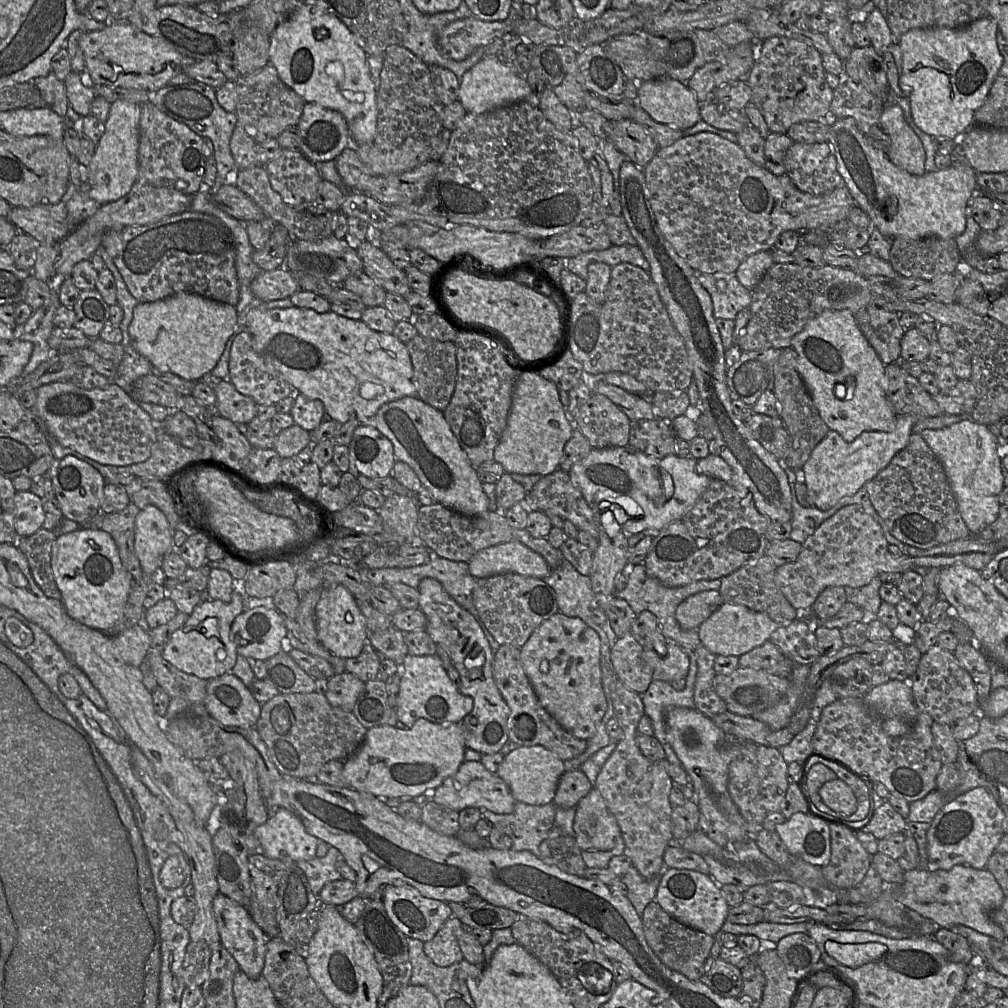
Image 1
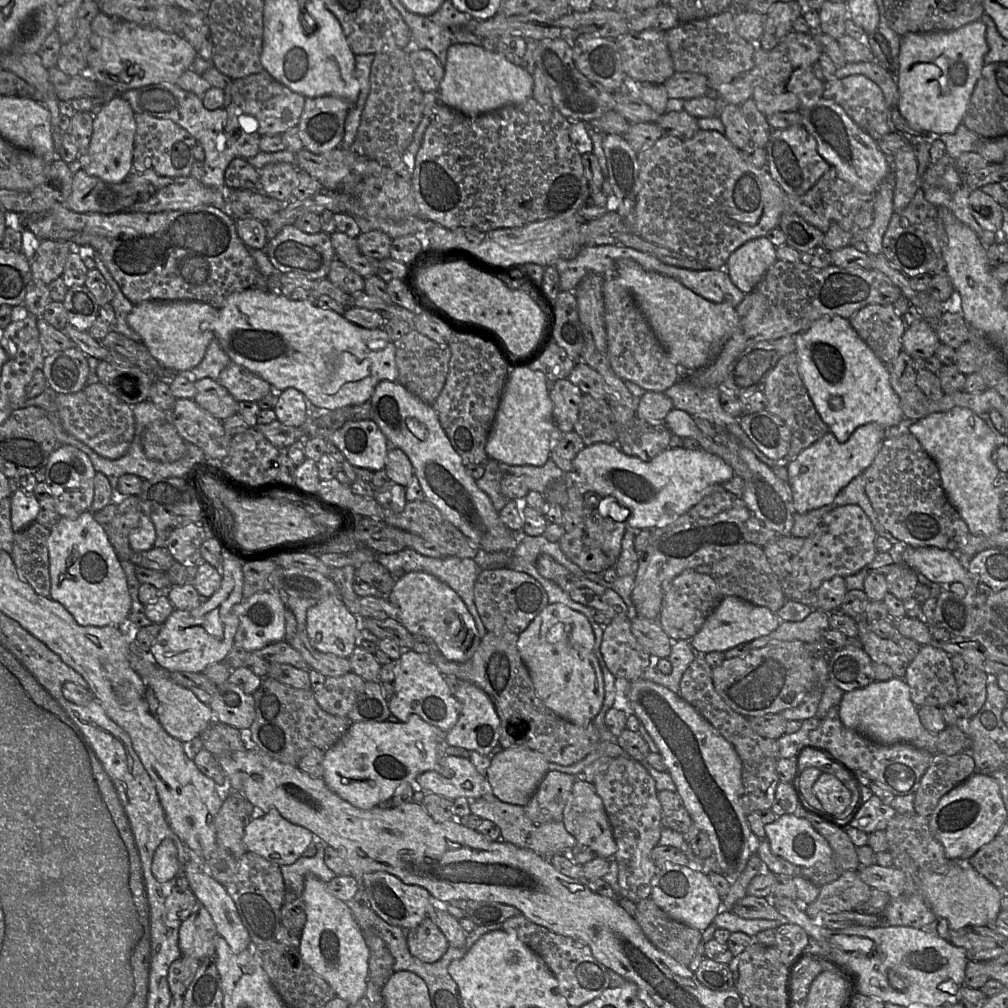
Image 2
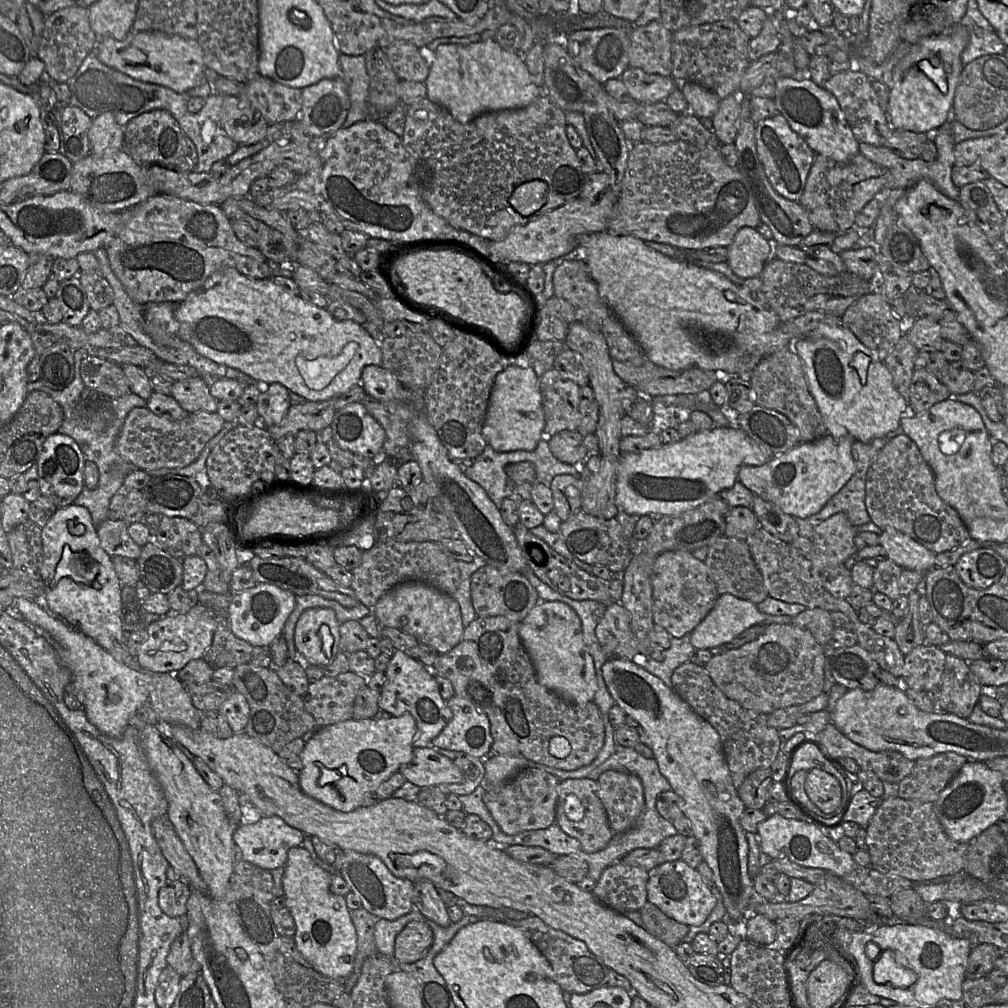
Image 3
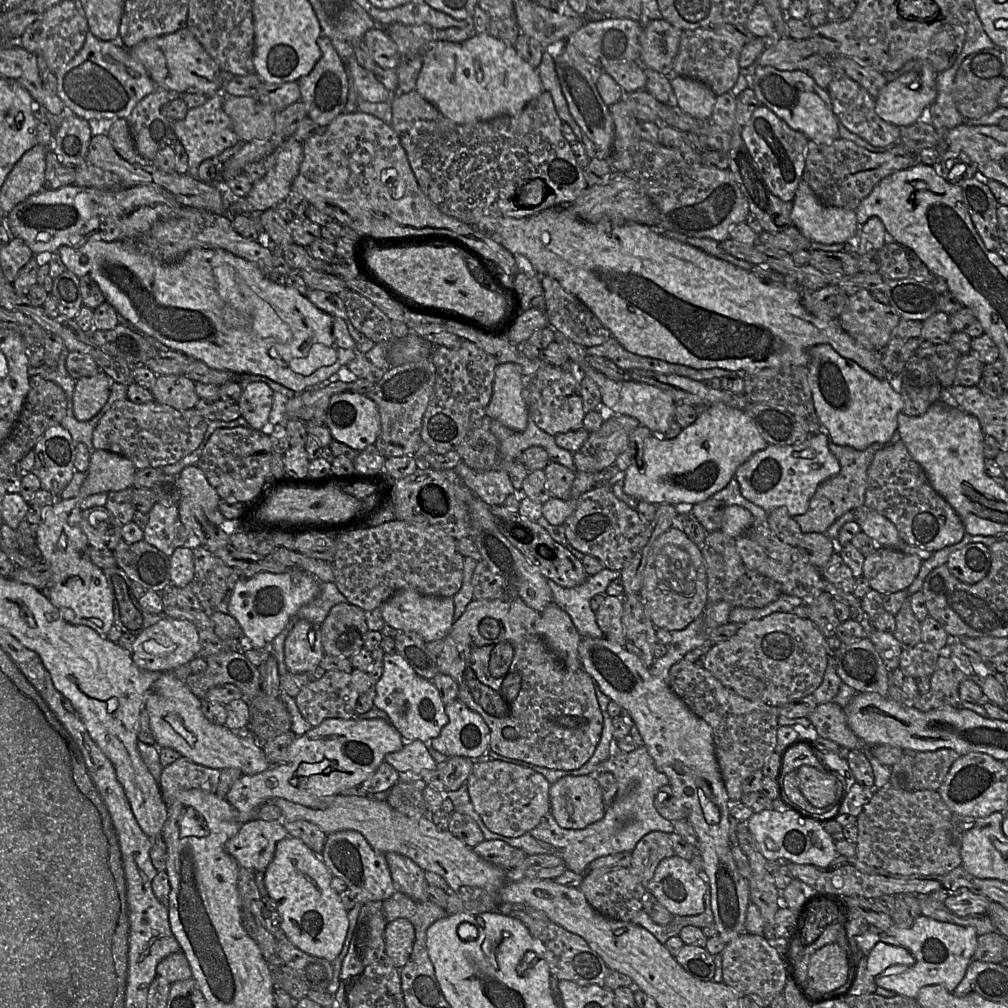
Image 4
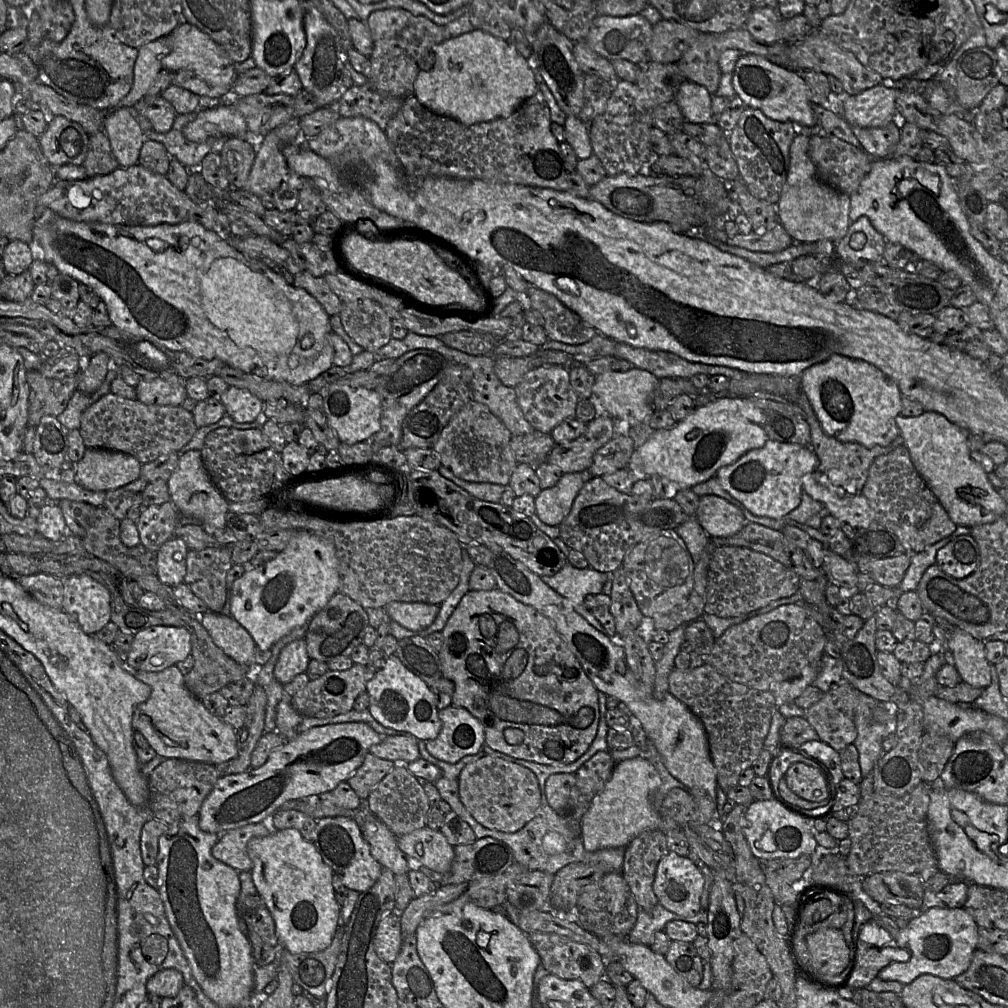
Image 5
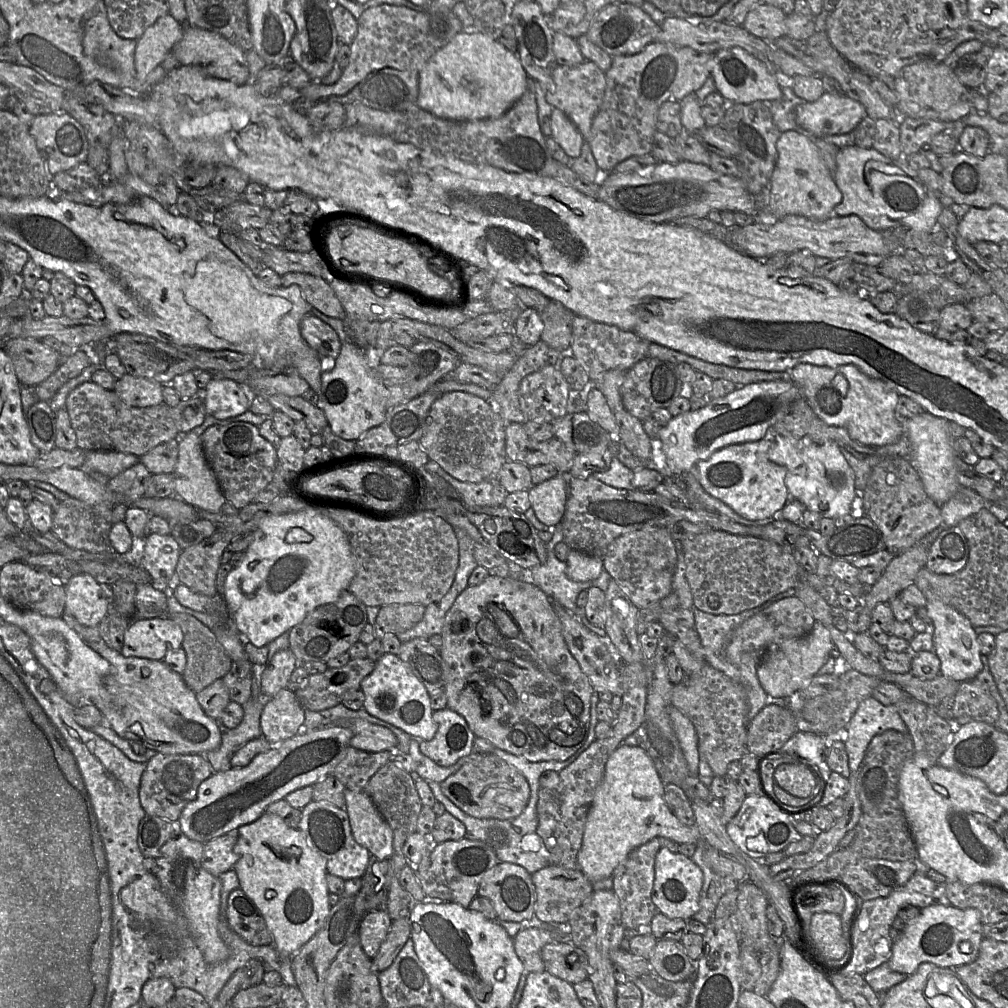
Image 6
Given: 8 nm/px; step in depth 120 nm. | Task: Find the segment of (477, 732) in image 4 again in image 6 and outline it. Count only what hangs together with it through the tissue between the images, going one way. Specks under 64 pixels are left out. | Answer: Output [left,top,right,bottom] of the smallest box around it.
[420,708,476,767]

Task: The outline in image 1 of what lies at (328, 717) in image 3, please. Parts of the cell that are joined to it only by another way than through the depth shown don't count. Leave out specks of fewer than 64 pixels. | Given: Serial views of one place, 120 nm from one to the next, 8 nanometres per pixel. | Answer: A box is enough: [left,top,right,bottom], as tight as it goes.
[324,672,364,712]

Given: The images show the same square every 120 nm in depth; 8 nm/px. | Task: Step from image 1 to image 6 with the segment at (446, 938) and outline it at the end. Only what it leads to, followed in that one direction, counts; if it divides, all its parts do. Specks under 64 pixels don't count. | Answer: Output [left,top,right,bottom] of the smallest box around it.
[358,910,392,959]

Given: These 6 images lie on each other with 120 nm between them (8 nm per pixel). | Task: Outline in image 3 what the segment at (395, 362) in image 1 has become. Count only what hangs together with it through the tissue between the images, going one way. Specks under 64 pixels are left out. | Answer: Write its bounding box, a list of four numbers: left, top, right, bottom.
[174,268,382,402]

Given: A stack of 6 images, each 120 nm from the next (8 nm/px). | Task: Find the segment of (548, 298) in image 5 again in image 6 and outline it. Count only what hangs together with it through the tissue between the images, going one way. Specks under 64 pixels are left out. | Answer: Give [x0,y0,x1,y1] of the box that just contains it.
[538,300,575,352]

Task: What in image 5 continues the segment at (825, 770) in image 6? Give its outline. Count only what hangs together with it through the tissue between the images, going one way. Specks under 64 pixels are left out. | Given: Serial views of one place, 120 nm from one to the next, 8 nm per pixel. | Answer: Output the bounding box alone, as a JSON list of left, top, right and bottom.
[791,741,845,788]

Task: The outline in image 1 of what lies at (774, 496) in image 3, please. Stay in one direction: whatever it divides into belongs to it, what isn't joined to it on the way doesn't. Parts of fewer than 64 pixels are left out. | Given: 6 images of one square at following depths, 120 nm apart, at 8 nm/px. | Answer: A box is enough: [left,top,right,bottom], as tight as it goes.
[801,415,926,511]

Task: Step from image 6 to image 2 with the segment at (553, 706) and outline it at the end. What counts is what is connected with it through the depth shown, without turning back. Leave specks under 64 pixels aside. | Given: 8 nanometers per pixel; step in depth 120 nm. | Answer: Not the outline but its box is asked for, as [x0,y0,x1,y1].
[442,631,599,766]

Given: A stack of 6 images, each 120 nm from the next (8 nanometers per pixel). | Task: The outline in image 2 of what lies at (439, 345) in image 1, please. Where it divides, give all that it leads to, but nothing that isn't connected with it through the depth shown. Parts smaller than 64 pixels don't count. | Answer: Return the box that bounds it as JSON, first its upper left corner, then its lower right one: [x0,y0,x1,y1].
[394,329,451,404]

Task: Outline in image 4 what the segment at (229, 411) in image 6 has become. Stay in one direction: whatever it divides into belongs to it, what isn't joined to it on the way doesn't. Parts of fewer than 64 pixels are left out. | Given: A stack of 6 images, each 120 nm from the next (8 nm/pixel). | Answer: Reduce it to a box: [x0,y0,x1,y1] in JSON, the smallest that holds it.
[238,382,275,430]

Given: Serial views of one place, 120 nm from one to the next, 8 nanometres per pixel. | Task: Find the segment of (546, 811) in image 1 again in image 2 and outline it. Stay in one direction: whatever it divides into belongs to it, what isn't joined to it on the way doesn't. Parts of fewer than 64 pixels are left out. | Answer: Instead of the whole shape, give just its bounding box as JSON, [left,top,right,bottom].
[469,791,576,859]

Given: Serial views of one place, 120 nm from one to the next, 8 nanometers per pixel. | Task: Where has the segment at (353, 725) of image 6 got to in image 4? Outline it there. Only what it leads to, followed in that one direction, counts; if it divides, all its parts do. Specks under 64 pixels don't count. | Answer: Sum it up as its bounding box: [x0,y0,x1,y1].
[385,740,437,776]

